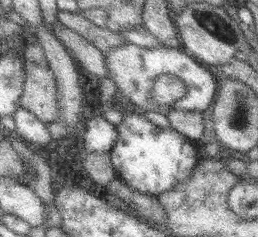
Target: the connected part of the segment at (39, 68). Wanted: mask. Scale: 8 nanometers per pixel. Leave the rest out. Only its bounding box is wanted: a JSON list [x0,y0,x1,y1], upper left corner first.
[21,41,61,123]

